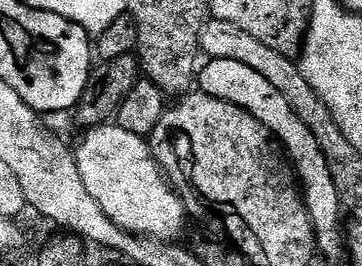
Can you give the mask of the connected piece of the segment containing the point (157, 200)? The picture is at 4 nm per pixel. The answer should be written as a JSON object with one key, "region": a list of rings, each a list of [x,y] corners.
{"region":[[[116,124],[95,126],[83,134],[86,135],[82,143],[76,146],[80,180],[84,180],[84,188],[88,188],[92,200],[104,208],[104,216],[129,234],[163,240],[181,239],[178,237],[186,226],[188,211],[154,159],[149,141],[132,132],[124,132],[124,128]]]}

